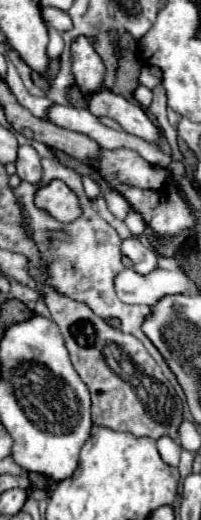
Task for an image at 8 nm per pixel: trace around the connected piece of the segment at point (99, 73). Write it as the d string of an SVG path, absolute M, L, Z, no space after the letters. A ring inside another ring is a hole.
M79 37L73 45L73 65L71 65L71 73L77 81L77 87L81 91L99 91L101 89L101 81L103 81L103 73L105 73L105 65L99 59L99 55L93 49L91 39Z

